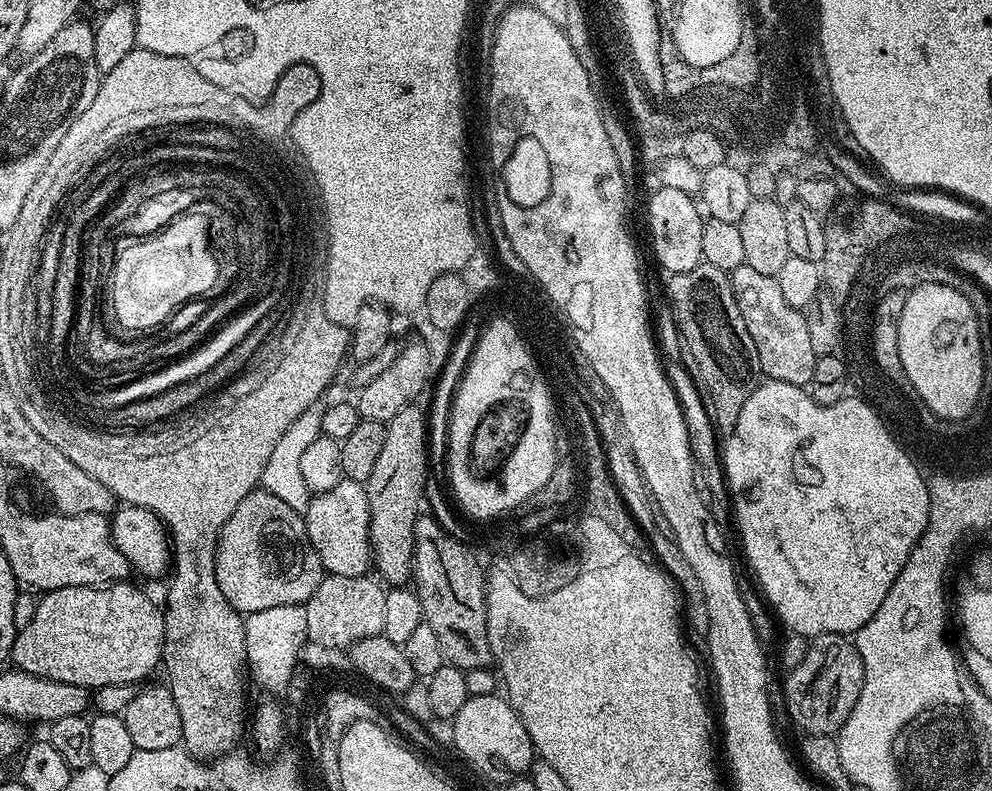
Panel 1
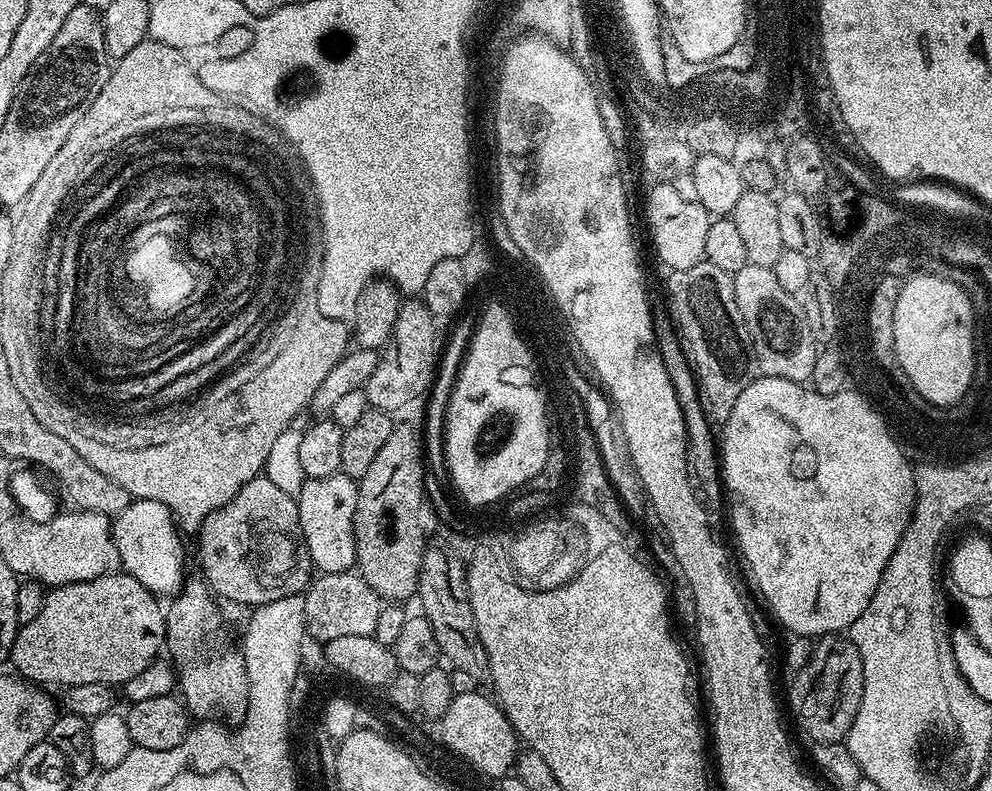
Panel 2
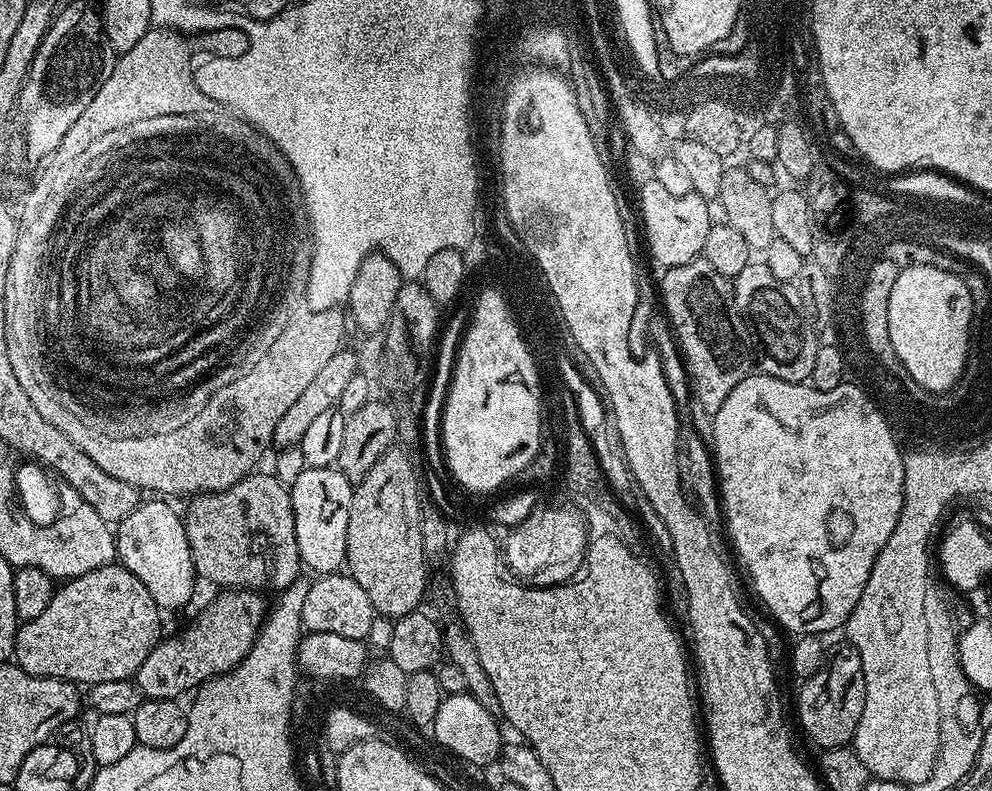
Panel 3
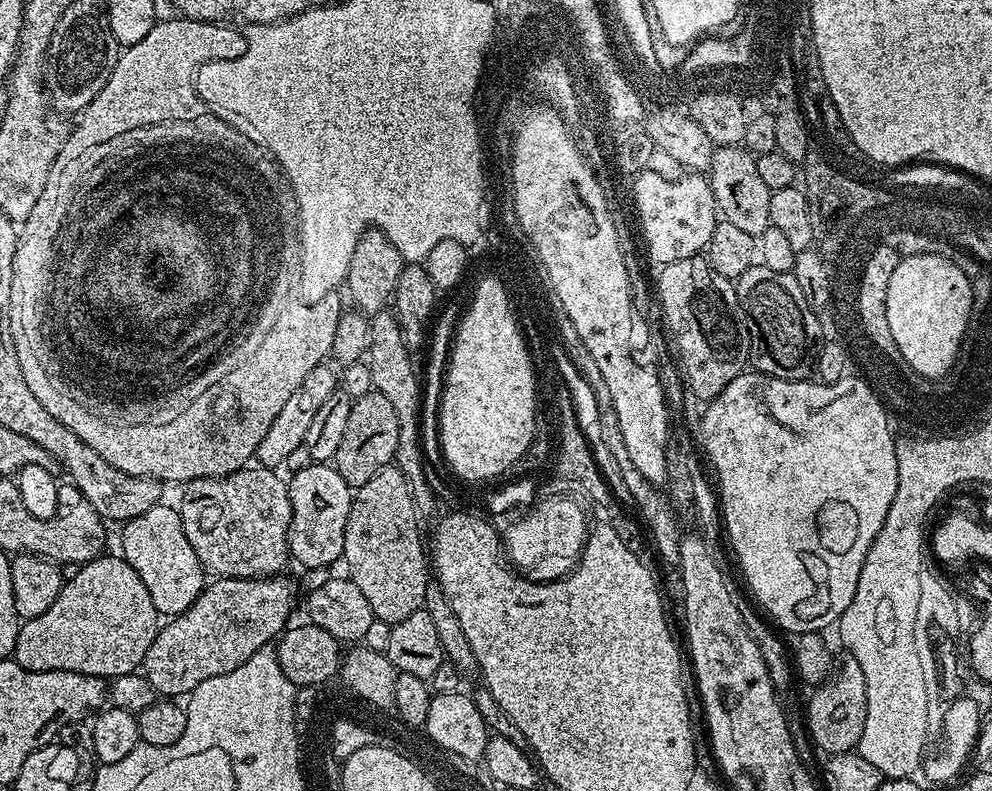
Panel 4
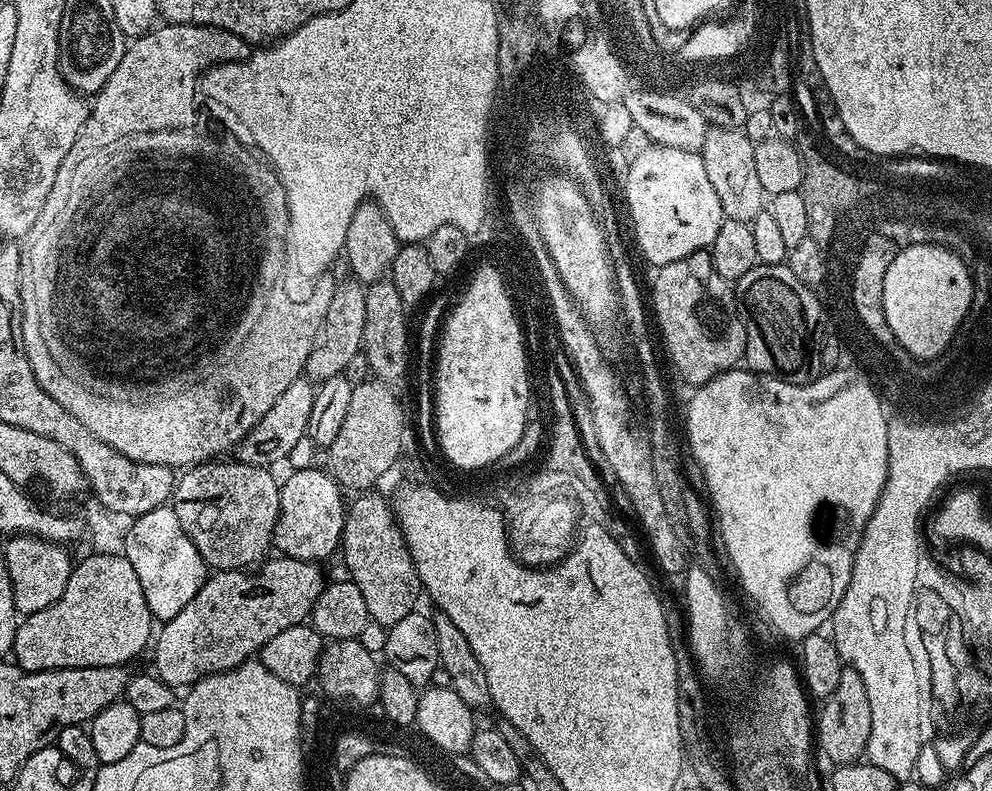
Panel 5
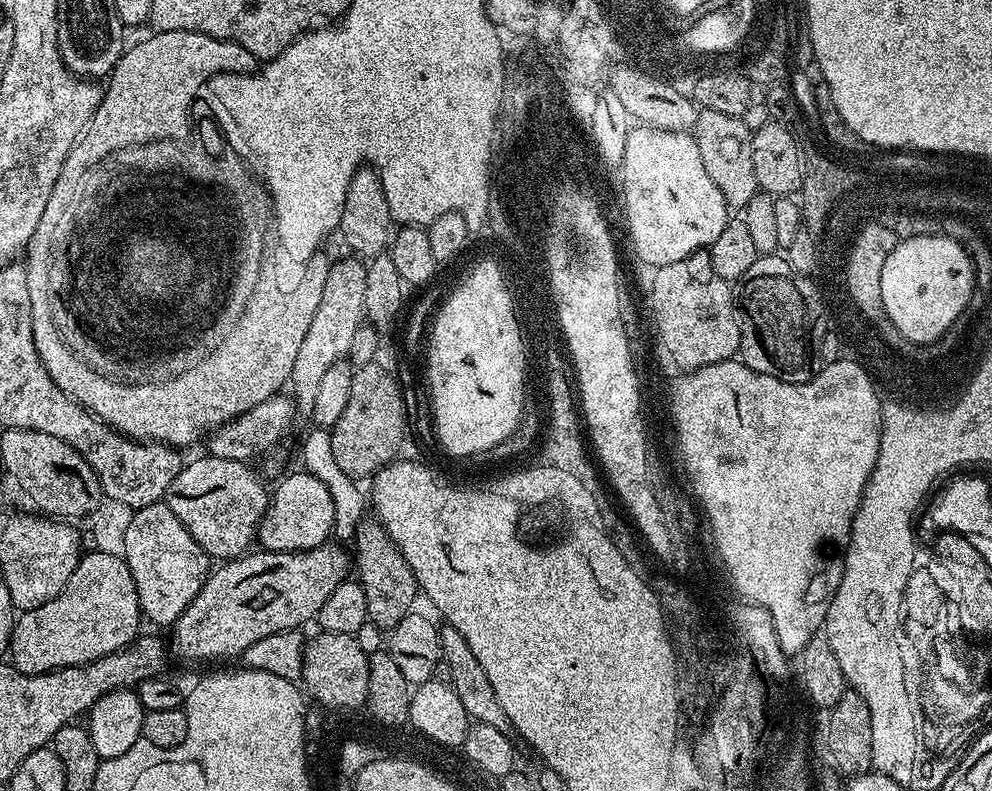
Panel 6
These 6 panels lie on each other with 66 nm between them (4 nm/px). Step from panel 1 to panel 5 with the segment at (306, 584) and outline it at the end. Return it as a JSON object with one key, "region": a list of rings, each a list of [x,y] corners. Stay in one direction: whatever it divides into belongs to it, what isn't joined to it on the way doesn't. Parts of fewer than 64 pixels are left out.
{"region":[[[224,462],[193,464],[183,469],[172,489],[170,506],[209,569],[247,570],[259,565],[273,547],[272,535],[280,513],[280,484],[267,467],[220,463]]]}

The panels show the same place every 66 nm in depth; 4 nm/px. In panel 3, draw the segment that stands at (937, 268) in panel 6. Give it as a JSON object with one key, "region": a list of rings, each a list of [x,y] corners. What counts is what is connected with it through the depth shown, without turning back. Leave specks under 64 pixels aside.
{"region":[[[915,262],[897,275],[889,296],[890,342],[894,342],[894,354],[898,354],[910,377],[927,391],[951,393],[961,380],[970,353],[970,337],[973,335],[972,298],[969,288],[961,286],[960,280],[944,276],[944,272],[927,266],[925,262]]]}

